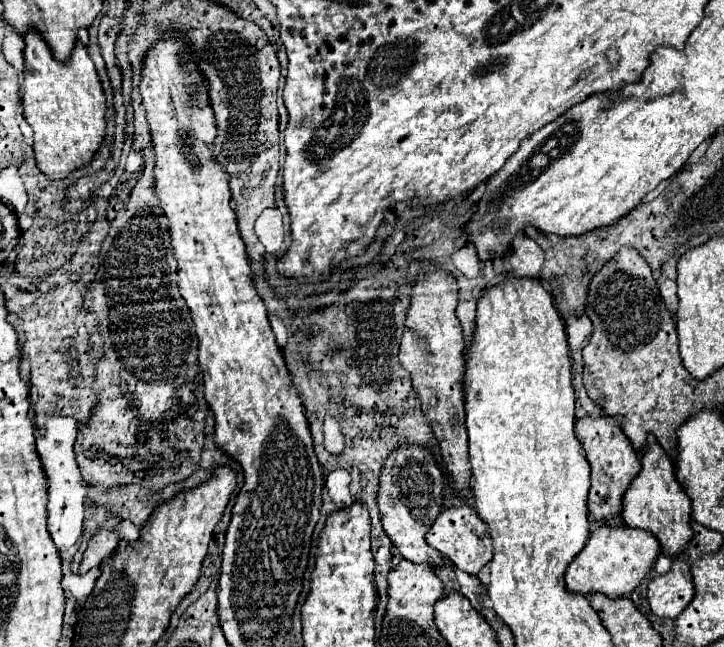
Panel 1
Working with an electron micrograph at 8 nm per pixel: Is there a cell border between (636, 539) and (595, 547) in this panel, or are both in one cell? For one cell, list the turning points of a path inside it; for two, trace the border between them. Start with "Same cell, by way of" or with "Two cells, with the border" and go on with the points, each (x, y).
Same cell, by way of (622, 553)

